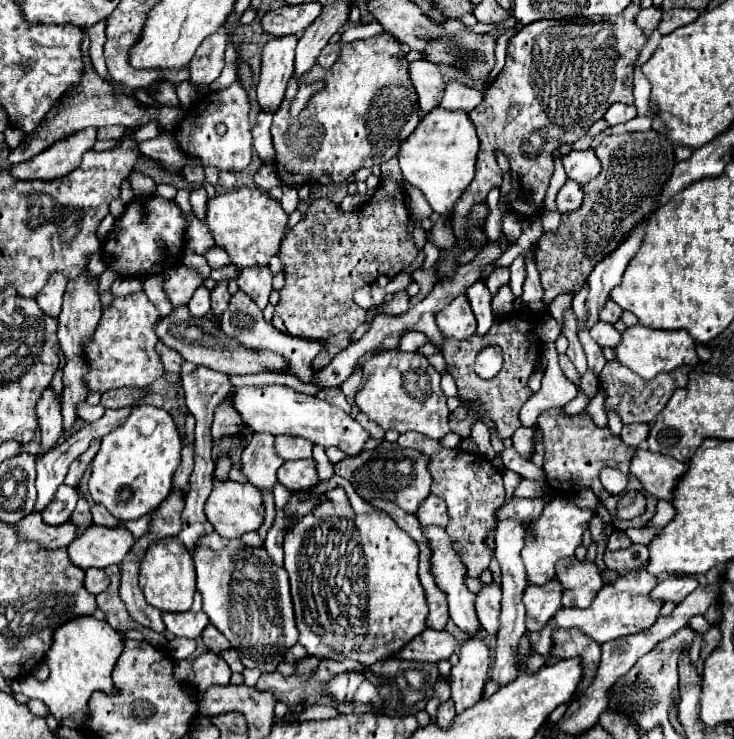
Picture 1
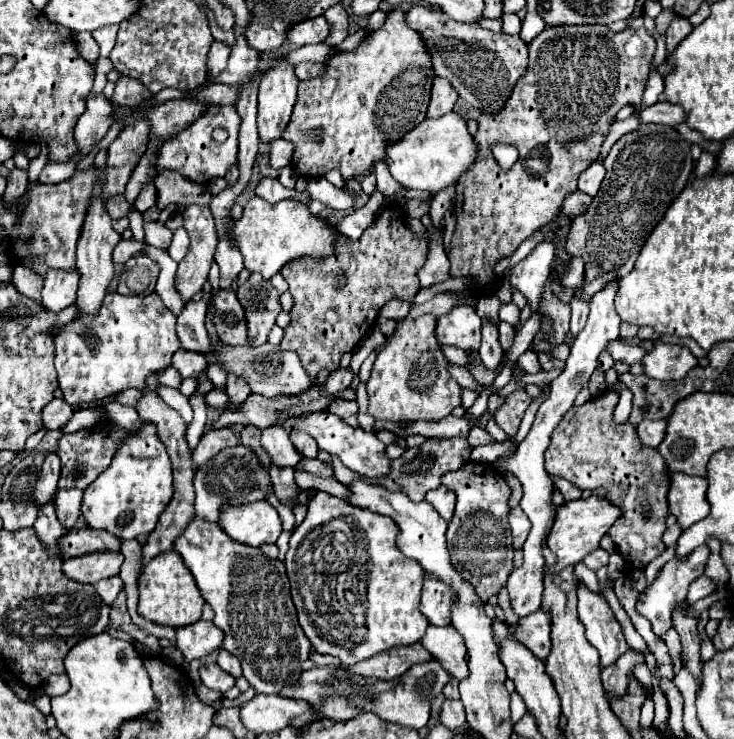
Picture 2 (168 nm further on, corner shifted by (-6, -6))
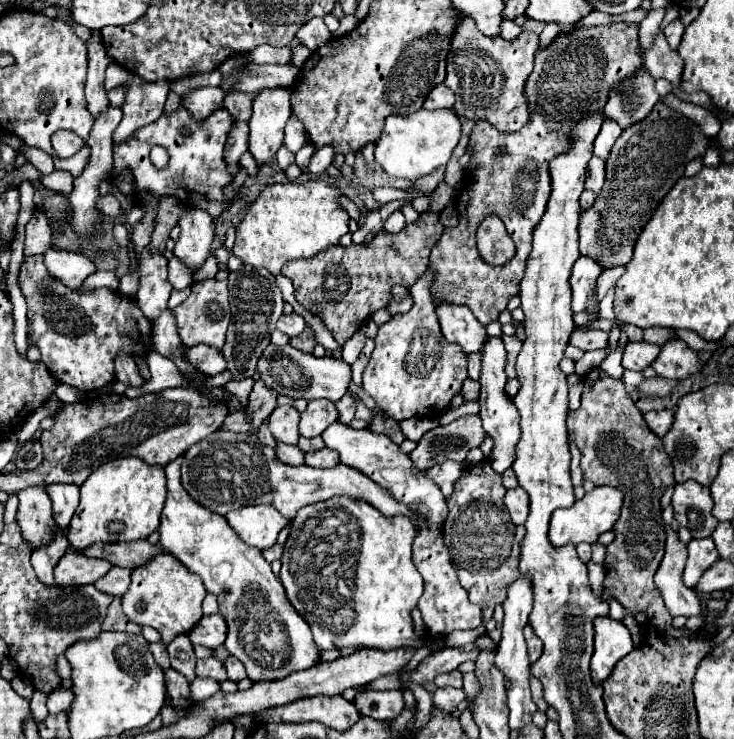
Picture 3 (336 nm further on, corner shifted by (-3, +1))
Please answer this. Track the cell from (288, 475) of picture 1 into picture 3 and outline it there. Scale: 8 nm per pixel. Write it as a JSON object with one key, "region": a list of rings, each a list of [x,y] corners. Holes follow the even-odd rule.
{"region":[[[319,449],[319,451],[309,451],[305,453],[305,465],[309,467],[335,467],[339,465],[339,453],[333,449]]]}

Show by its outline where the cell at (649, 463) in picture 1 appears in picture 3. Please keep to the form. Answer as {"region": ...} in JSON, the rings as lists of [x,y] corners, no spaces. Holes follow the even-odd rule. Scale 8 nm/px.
{"region":[[[685,481],[675,485],[673,493],[675,519],[681,527],[687,527],[693,539],[705,539],[715,531],[715,517],[711,515],[713,499],[709,487],[699,485],[697,481]]]}

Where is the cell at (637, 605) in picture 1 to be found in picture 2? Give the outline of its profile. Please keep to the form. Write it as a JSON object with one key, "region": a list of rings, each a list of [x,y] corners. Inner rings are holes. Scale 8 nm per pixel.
{"region":[[[708,546],[698,548],[698,552],[692,552],[688,560],[670,560],[660,574],[656,576],[656,580],[640,594],[638,602],[636,602],[636,612],[642,614],[644,618],[648,618],[652,622],[652,630],[654,634],[662,636],[668,628],[672,628],[672,612],[674,612],[674,604],[682,604],[688,592],[688,584],[694,582],[698,576],[702,576],[704,566],[706,566],[706,558],[708,558],[710,550]]]}

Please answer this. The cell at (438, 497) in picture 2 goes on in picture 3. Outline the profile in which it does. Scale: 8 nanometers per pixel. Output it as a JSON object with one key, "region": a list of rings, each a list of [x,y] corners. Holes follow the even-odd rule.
{"region":[[[445,461],[445,463],[441,463],[441,465],[431,467],[427,473],[429,473],[429,477],[441,487],[443,495],[449,497],[449,495],[453,493],[455,481],[457,481],[457,479],[461,477],[461,473],[463,473],[463,465],[461,465],[461,463],[455,463],[455,461]]]}

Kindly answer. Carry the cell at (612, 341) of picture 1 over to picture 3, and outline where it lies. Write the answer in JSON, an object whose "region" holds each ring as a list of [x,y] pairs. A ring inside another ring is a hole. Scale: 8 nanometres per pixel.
{"region":[[[641,341],[641,343],[627,343],[625,353],[623,353],[623,367],[631,369],[631,371],[643,371],[645,367],[651,365],[651,361],[655,361],[655,357],[659,355],[659,345]]]}

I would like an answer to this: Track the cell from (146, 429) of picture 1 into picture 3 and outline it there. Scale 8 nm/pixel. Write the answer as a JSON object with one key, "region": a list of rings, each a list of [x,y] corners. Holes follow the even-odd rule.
{"region":[[[137,457],[109,461],[95,469],[81,485],[81,503],[67,527],[69,547],[83,551],[93,543],[119,543],[147,539],[159,527],[159,517],[165,505],[165,473],[159,465],[147,465]]]}

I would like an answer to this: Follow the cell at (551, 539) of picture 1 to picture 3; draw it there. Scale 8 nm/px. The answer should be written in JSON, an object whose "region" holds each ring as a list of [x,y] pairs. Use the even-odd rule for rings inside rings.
{"region":[[[595,487],[593,491],[585,493],[583,499],[575,501],[575,505],[571,509],[557,509],[551,517],[551,525],[549,525],[549,539],[555,547],[563,547],[567,543],[595,543],[599,539],[601,533],[609,531],[615,521],[621,515],[621,507],[623,507],[623,493],[615,487]]]}

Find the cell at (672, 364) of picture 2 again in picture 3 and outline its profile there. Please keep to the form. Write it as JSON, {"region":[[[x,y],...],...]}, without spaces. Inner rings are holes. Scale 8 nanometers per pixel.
{"region":[[[675,339],[661,347],[659,357],[653,363],[653,369],[659,377],[665,379],[687,379],[703,369],[703,363],[697,357],[697,351],[689,349],[685,341]]]}

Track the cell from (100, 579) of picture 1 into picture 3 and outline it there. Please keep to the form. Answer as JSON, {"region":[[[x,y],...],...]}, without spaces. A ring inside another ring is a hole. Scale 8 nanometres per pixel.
{"region":[[[113,567],[105,577],[97,579],[93,585],[103,591],[103,593],[109,593],[113,597],[121,597],[127,589],[129,589],[129,575],[131,575],[131,569],[123,569],[123,567]]]}

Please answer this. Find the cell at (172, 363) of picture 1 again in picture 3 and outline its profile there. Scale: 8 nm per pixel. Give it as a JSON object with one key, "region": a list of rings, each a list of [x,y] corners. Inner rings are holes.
{"region":[[[207,345],[189,347],[187,359],[191,365],[195,365],[205,375],[217,375],[227,369],[227,361],[225,361],[221,349],[215,349],[215,347],[207,347]]]}

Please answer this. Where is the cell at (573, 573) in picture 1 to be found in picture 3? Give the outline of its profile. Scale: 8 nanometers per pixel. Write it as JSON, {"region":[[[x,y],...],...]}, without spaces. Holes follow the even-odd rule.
{"region":[[[609,617],[595,619],[595,653],[591,659],[591,679],[601,685],[613,671],[615,663],[633,649],[629,629]]]}

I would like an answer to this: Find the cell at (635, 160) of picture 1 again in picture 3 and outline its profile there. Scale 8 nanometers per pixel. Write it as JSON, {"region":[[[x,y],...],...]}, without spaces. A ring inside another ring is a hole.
{"region":[[[663,101],[655,105],[651,115],[623,131],[607,159],[607,179],[595,205],[581,213],[581,255],[593,257],[603,269],[627,265],[641,229],[647,225],[661,199],[683,175],[685,165],[705,155],[709,143],[709,137],[701,133],[697,123]]]}

